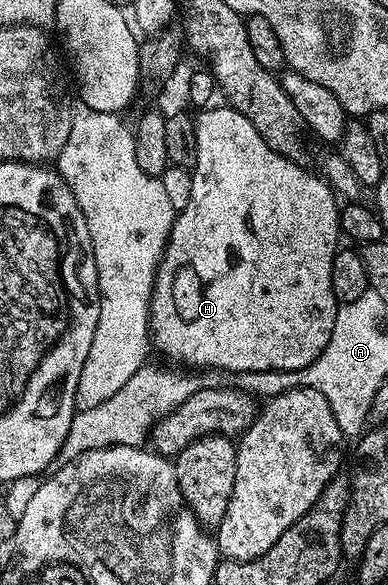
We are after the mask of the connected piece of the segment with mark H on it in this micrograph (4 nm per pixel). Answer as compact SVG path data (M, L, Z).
M211 105L197 112L194 119L196 129L196 161L192 168L194 184L192 197L183 211L177 212L170 236L166 242L166 252L158 266L154 278L154 292L150 298L150 337L155 352L167 355L167 360L190 369L211 367L214 371L299 371L304 369L328 345L332 337L332 325L339 309L338 298L332 293L332 261L340 250L340 228L338 216L340 203L335 192L330 190L325 178L313 175L301 167L301 162L287 159L279 151L274 151L260 137L260 133L244 117L229 105Z

